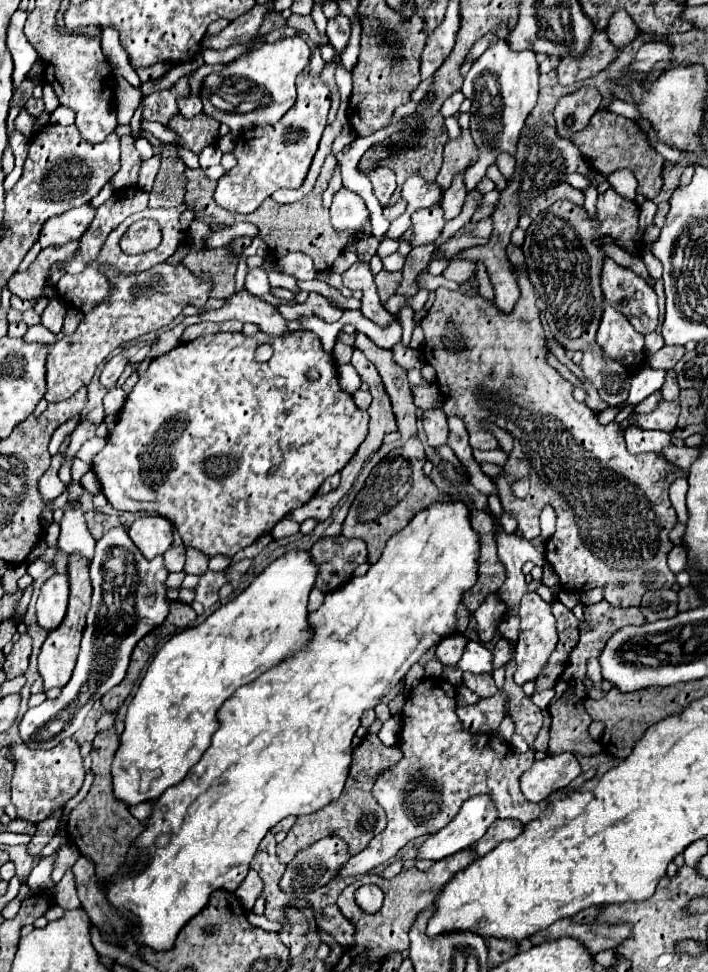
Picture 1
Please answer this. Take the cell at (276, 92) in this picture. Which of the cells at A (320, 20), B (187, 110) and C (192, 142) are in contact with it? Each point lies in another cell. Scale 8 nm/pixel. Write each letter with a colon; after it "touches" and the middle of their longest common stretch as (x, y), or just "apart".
A: apart
B: touches (201, 103)
C: touches (211, 117)

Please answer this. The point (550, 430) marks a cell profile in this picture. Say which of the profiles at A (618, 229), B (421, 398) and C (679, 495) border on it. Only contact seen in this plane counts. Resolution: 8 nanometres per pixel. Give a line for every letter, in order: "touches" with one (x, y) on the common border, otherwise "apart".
A: touches (532, 284)
B: touches (440, 393)
C: touches (669, 496)

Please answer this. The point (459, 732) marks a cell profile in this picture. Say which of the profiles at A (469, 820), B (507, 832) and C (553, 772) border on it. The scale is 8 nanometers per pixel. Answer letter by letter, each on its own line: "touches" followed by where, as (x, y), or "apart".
A: touches (463, 803)
B: touches (511, 819)
C: touches (521, 790)

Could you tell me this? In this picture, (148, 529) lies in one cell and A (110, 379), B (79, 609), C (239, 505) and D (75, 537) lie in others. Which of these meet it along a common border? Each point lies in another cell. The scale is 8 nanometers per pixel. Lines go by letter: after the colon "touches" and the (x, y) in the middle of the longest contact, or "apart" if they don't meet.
A: apart
B: apart
C: touches (166, 518)
D: apart

